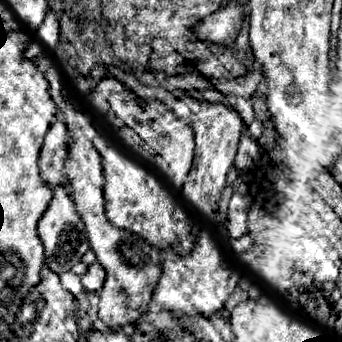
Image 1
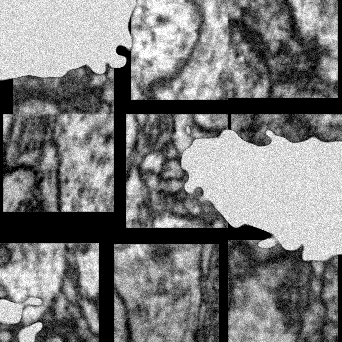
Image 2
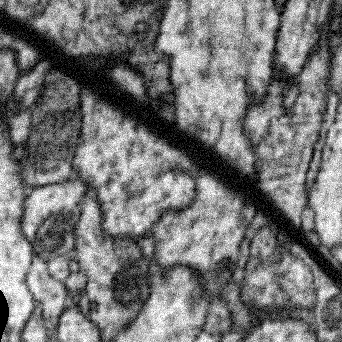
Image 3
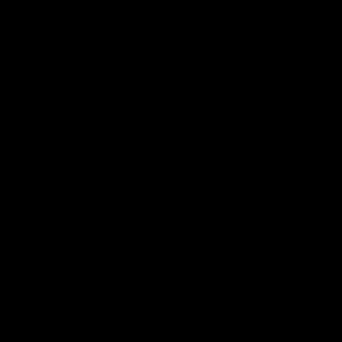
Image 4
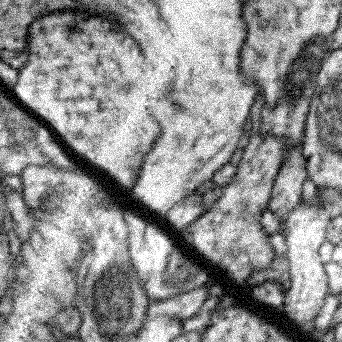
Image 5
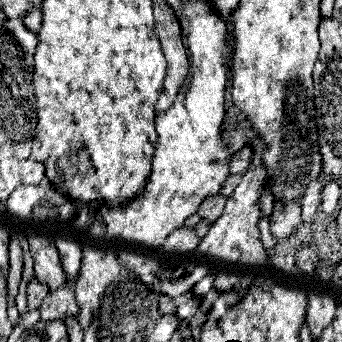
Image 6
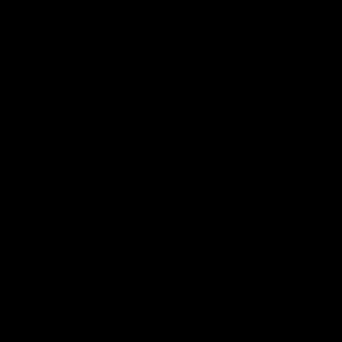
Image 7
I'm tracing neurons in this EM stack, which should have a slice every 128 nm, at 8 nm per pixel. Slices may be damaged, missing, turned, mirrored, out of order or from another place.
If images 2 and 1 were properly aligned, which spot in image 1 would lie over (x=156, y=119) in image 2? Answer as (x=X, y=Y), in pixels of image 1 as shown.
(x=69, y=236)

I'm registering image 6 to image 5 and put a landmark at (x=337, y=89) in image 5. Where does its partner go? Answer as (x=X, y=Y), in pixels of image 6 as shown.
(x=340, y=86)

